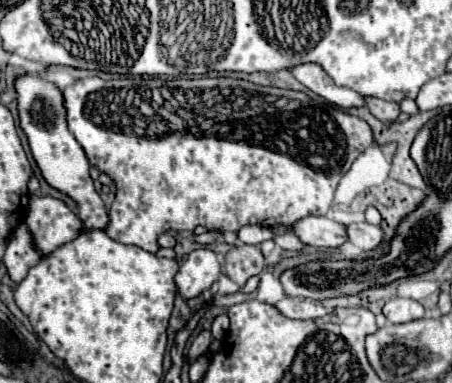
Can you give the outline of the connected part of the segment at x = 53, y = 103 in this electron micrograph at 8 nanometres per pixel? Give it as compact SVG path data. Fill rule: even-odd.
M24 75L16 81L18 91L18 111L20 111L20 127L28 137L28 145L32 157L38 163L38 169L46 183L60 193L68 195L78 203L78 217L82 219L86 229L106 229L110 223L108 207L100 199L90 179L90 165L84 149L78 145L74 135L66 125L66 109L62 105L62 93L52 85L42 81L36 75Z

